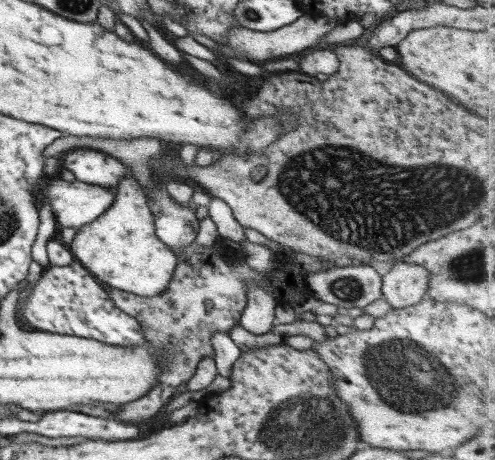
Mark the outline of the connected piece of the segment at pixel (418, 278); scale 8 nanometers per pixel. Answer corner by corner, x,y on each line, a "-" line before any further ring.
394,263
389,273
382,277
382,297
392,309
402,309
420,303
428,296
429,271
413,263

